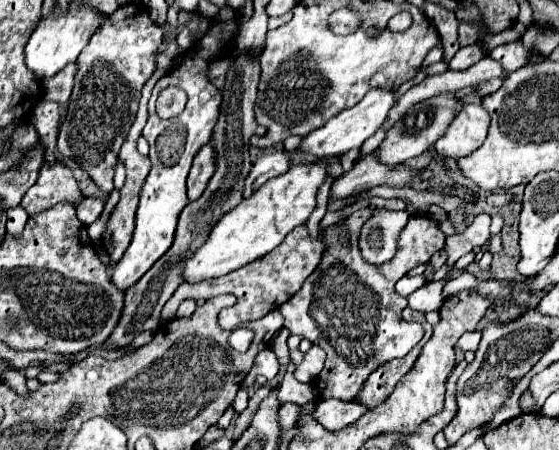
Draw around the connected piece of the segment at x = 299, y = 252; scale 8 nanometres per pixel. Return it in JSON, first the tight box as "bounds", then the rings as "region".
{"bounds":[162,225,326,323],"region":[[[306,225],[296,227],[284,241],[282,247],[278,247],[278,251],[272,251],[270,255],[264,255],[262,259],[258,259],[258,263],[250,263],[250,267],[240,267],[238,271],[232,271],[230,275],[218,277],[218,279],[208,279],[202,283],[182,283],[174,295],[166,301],[166,305],[162,307],[162,321],[170,321],[176,315],[178,305],[184,299],[210,299],[222,293],[232,293],[236,295],[236,299],[240,301],[240,319],[242,323],[258,319],[274,309],[278,309],[286,299],[290,299],[290,295],[294,295],[304,279],[314,271],[314,267],[318,265],[318,259],[322,255],[322,251],[326,249],[326,245],[322,243],[322,233],[318,237],[318,241],[312,241],[308,237]]]}

